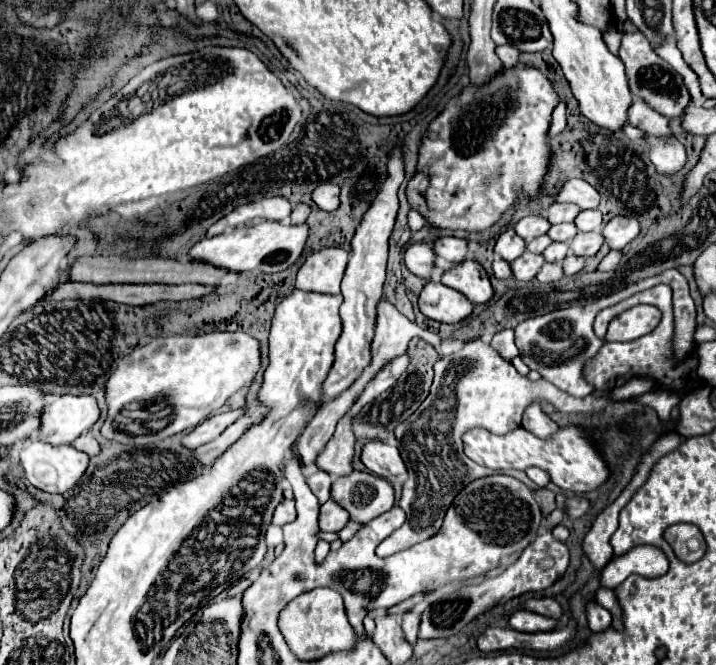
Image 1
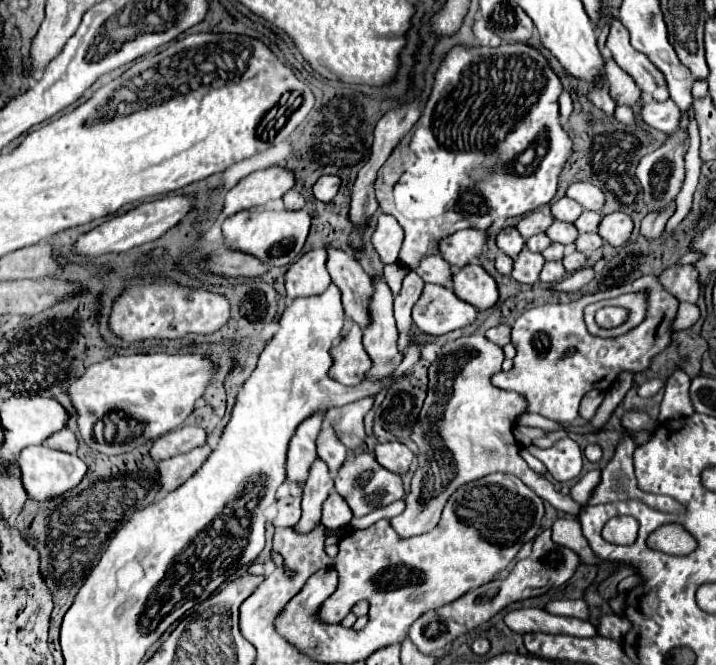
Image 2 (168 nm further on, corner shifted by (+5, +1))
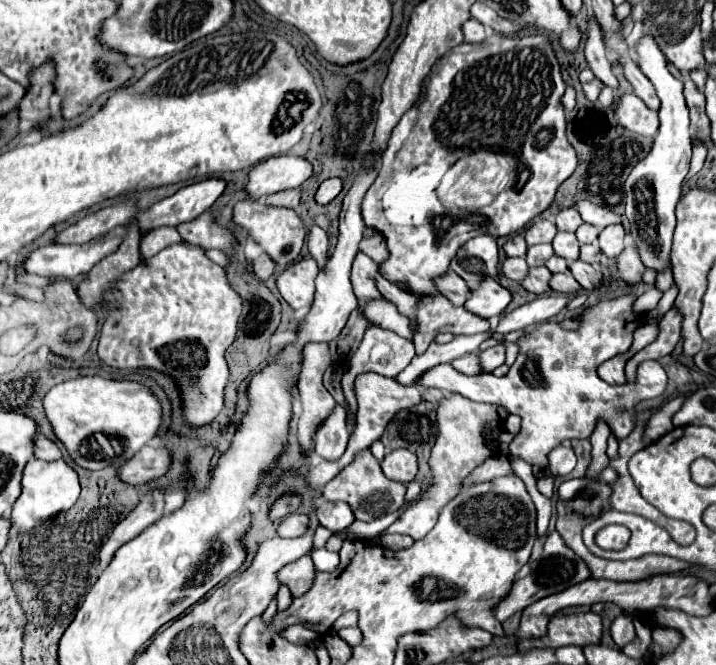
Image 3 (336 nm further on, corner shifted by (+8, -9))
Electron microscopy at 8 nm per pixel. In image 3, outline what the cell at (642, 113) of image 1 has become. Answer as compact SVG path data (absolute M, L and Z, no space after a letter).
M589 17L589 29L587 29L587 41L585 41L585 59L587 59L587 65L595 73L597 79L601 79L605 85L617 89L619 81L613 75L611 63L607 59L607 47L603 41L603 29L595 17Z

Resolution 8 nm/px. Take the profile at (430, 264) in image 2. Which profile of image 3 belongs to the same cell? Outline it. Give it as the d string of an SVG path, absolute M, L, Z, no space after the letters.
M449 271L443 279L437 279L437 287L455 305L463 305L471 295L471 289L467 287L465 279L459 277L455 271Z

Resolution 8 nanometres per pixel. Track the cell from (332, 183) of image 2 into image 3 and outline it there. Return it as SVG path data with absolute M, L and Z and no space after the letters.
M331 177L331 179L327 179L327 181L323 181L323 183L319 185L317 195L315 195L315 201L317 201L319 205L327 205L327 203L331 203L339 193L341 193L341 179Z

